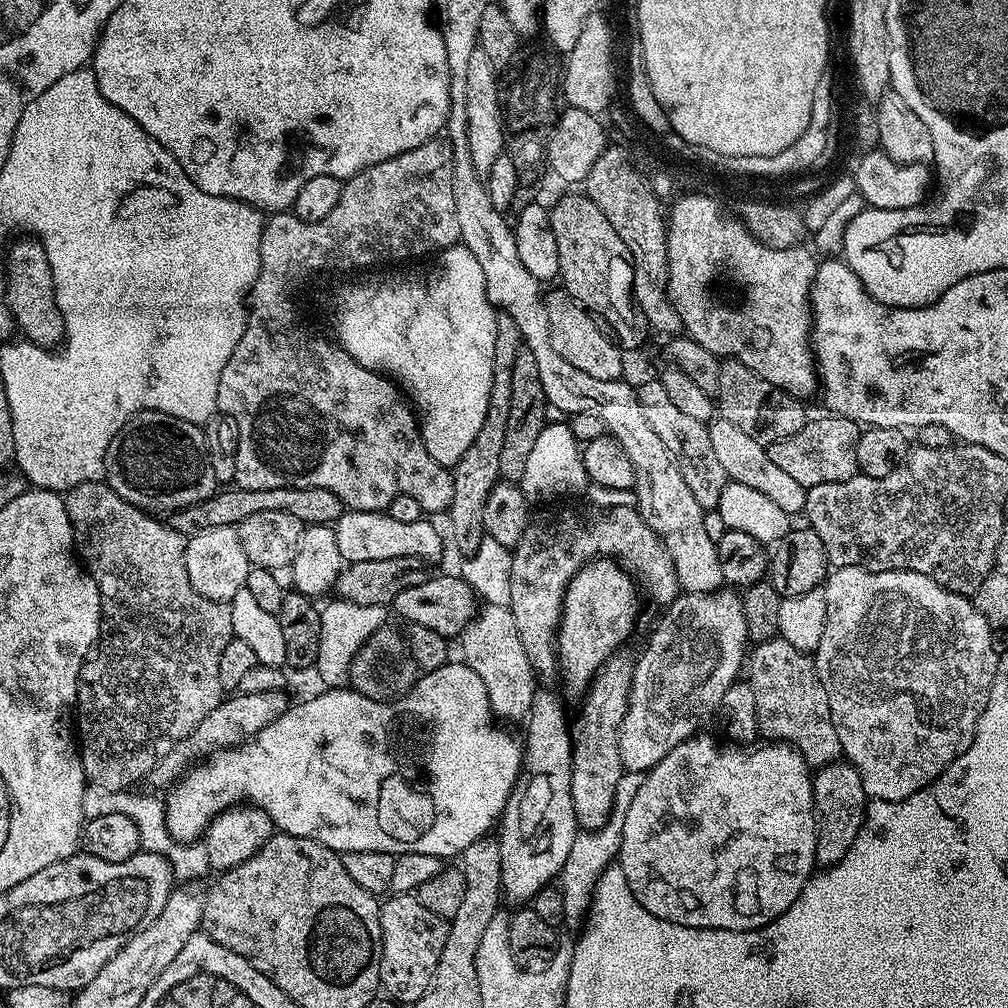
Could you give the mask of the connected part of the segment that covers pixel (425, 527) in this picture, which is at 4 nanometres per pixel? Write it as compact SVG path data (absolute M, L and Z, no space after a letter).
M345 511L334 525L341 561L417 556L425 562L433 562L432 560L438 559L443 554L444 540L440 537L439 530L428 520L431 519L422 518L418 522L398 522L384 512Z

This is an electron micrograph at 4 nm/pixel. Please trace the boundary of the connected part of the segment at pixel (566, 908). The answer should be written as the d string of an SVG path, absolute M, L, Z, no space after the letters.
M625 772L618 780L617 789L614 790L614 802L607 822L600 828L577 831L570 853L558 877L558 887L562 894L563 925L566 928L578 930L583 927L584 917L592 904L593 890L596 888L598 878L608 865L619 857L627 811L630 810L630 803L634 802L638 788L643 785L646 776L647 773L644 772Z

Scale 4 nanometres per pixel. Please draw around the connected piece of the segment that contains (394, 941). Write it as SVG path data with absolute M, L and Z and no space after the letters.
M412 894L389 895L380 906L380 929L382 950L380 951L380 982L385 992L397 1005L412 1005L426 994L430 978L434 978L434 966L446 946L449 921L434 914L418 902Z

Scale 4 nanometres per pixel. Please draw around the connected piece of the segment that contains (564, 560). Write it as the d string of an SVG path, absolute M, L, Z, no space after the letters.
M585 507L560 508L545 516L533 515L522 538L511 549L510 607L514 622L518 622L522 646L526 646L526 658L530 658L532 670L537 674L557 671L556 629L560 626L564 595L572 576L578 574L582 565L597 558L618 558L623 567L634 570L643 595L657 600L660 606L671 604L681 591L666 546L658 534L646 526L635 507Z

